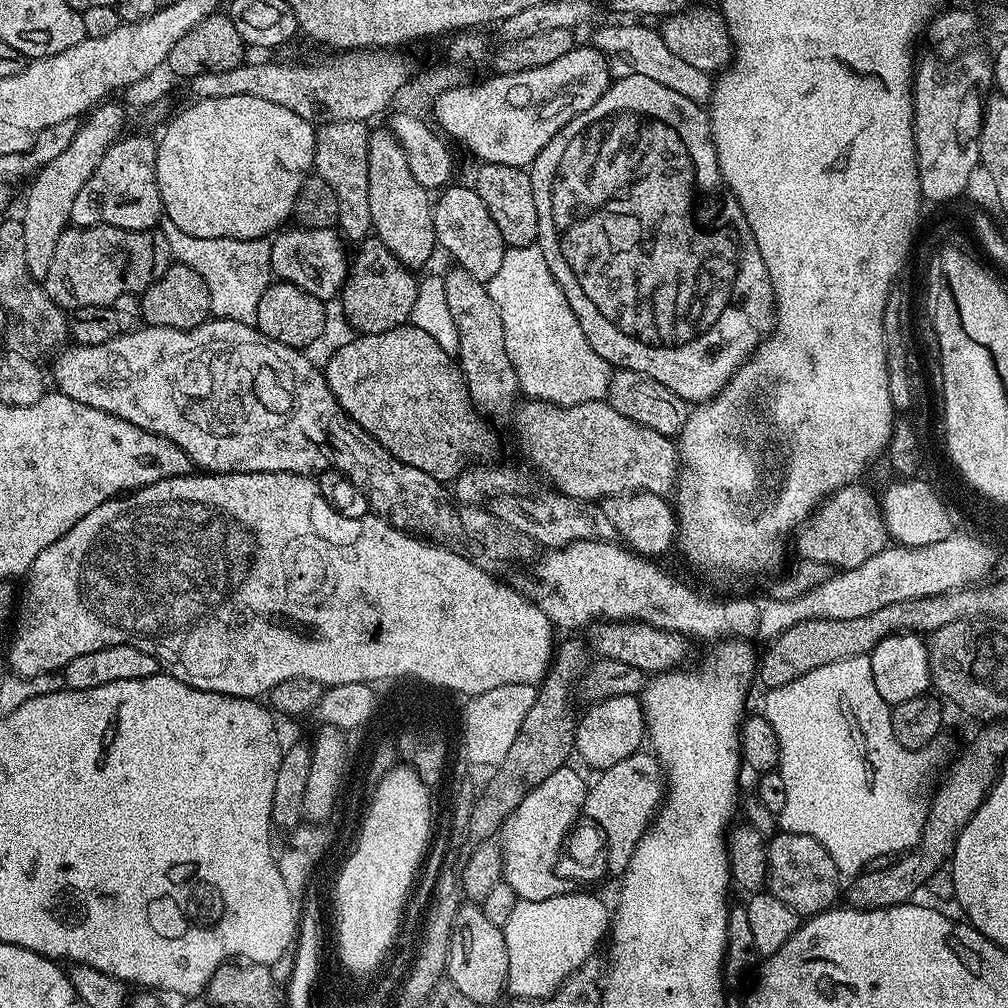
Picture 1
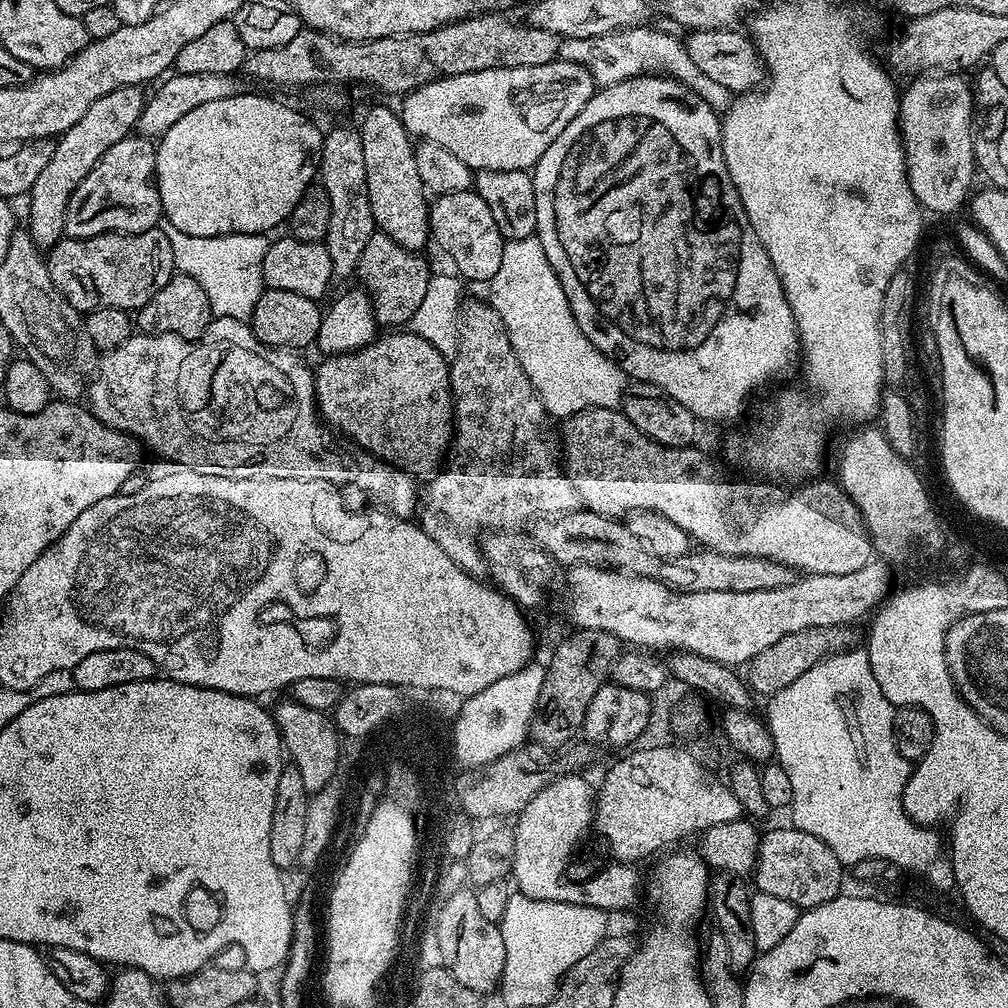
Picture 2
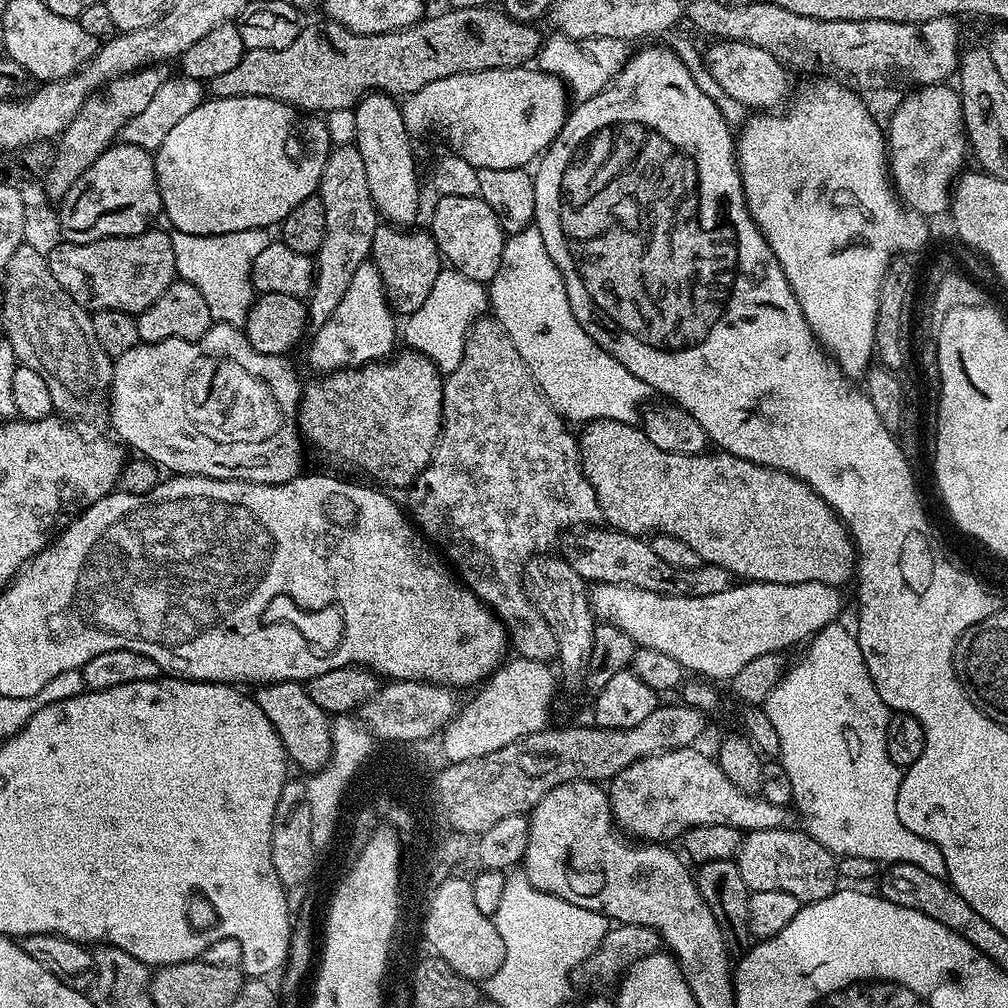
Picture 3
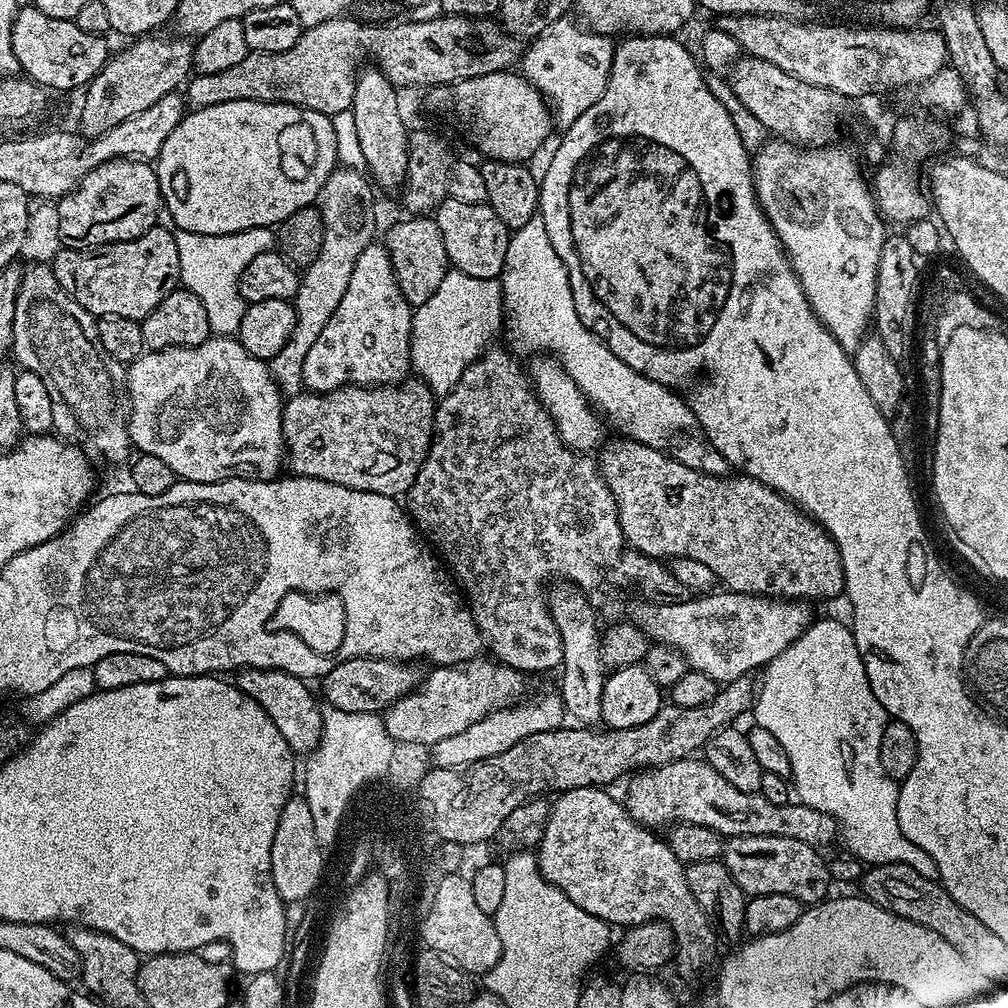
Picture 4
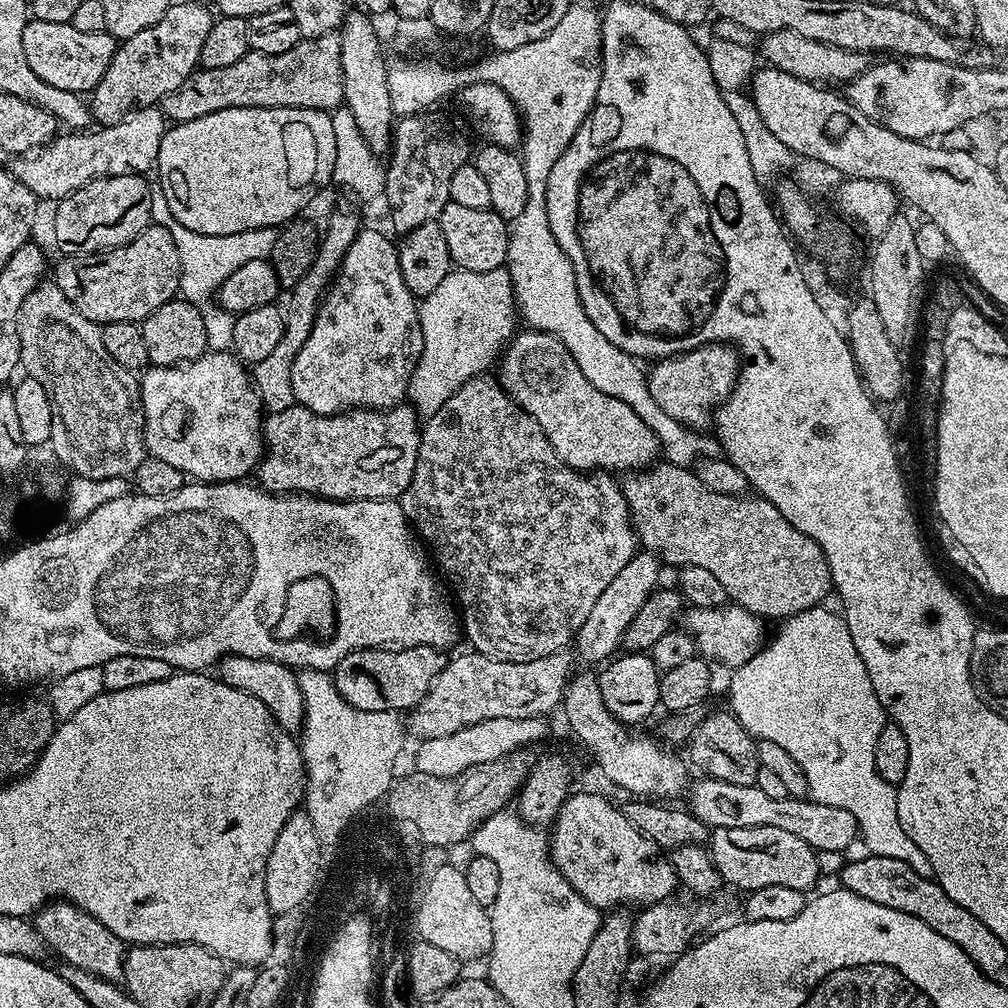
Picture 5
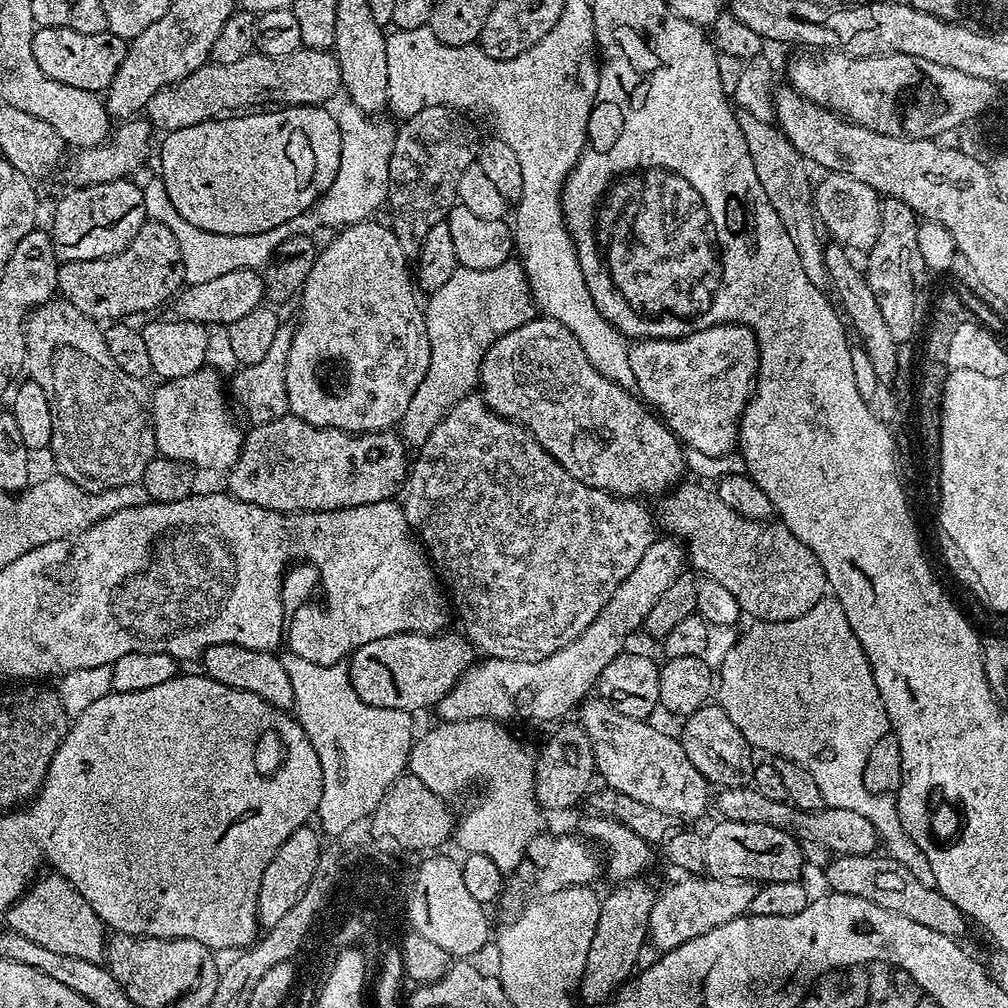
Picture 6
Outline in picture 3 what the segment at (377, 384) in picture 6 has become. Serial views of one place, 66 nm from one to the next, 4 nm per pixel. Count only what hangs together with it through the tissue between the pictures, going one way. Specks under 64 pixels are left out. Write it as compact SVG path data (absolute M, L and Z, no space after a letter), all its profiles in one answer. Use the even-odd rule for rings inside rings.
M365 262L354 270L354 278L350 278L350 287L342 302L338 302L334 314L326 318L324 325L315 329L314 335L316 337L308 348L308 360L320 374L343 368L363 368L366 364L375 364L393 355L396 340L398 344L398 317L388 305L382 274L378 274L375 264Z

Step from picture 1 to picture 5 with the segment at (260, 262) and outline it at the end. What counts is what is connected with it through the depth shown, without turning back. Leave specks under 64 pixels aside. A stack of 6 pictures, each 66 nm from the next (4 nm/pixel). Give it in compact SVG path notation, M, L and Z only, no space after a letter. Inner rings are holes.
M153 191L150 198L152 220L170 230L170 238L174 238L174 246L178 246L178 262L180 263L179 295L190 301L202 314L202 323L206 326L206 342L214 352L227 352L234 342L234 322L236 316L225 312L216 299L226 278L238 270L238 266L246 266L246 262L268 260L276 245L276 228L255 228L238 234L198 234L194 230L186 230L170 214L168 203L163 192Z

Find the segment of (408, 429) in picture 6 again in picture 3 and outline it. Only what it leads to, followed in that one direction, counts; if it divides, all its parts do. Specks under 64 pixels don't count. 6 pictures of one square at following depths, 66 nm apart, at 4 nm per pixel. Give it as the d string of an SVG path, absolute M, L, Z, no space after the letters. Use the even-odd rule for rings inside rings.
M451 266L441 267L438 279L434 282L434 290L414 310L414 314L406 317L402 324L402 340L413 352L421 352L441 374L453 372L462 362L462 354L466 346L466 334L471 324L489 311L488 290L474 278L466 278L466 274L457 272Z

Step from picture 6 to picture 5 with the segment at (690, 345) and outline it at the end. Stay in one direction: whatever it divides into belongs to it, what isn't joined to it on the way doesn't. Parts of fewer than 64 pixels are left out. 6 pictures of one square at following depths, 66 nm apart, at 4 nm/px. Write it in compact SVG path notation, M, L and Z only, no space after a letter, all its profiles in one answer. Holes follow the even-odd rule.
M704 344L689 352L682 352L678 356L667 356L664 360L657 360L651 365L647 373L650 394L658 402L660 409L670 418L674 418L680 424L687 424L693 430L704 430L713 423L714 413L732 392L736 385L736 377L740 374L741 359L735 348L726 344Z

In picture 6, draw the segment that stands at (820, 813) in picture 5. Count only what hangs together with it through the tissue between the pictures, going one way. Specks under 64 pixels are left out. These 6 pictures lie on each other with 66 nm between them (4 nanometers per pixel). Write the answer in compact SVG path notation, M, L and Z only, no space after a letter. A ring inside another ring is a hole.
M754 787L721 788L715 793L714 808L723 819L734 822L758 822L766 826L782 828L801 841L818 842L831 854L837 856L871 856L877 851L878 837L870 821L854 810L838 810L824 806L816 812L803 812L795 808L788 800L775 800L758 794Z

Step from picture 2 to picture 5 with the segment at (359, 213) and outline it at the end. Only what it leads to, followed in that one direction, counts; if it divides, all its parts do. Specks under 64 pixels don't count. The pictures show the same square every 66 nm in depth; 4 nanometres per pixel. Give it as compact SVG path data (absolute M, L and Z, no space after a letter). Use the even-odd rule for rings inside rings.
M348 208L334 213L328 220L328 229L326 227L323 229L320 249L310 270L306 270L303 278L287 293L288 308L286 307L284 312L282 339L278 341L278 346L274 346L274 351L267 358L262 358L262 362L254 365L250 372L256 393L260 395L261 405L269 413L281 412L296 403L292 381L294 358L298 358L298 350L306 346L306 338L310 338L310 330L314 330L314 318L318 314L320 304L324 301L324 293L335 280L342 258L346 258L346 250L350 250L350 242L358 238L360 231L362 231L362 223L360 224L358 213L351 212Z

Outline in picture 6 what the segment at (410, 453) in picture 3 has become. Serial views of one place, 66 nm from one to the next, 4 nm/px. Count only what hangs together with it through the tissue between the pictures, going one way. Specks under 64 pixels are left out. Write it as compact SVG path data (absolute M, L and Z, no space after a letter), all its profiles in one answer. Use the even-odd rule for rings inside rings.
M289 414L247 429L238 458L226 473L226 488L242 502L275 512L333 512L366 506L393 499L405 483L410 471L410 456L404 453L404 447L405 441L392 430L349 434L337 428L316 428L310 422Z

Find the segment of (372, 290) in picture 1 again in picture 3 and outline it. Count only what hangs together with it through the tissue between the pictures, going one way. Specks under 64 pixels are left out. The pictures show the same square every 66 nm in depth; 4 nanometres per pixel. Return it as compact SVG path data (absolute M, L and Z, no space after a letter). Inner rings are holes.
M387 222L381 223L374 230L374 242L372 243L372 254L370 257L371 263L375 264L378 274L382 274L382 286L384 287L384 293L388 299L388 305L392 307L393 312L397 317L406 318L410 314L414 314L414 310L418 310L418 306L422 306L422 302L426 302L426 298L430 294L430 290L434 290L434 282L438 279L438 274L442 267L442 257L440 251L436 248L436 243L432 237L431 231L424 230L424 232L412 232L416 230L409 230L404 226L393 226Z

